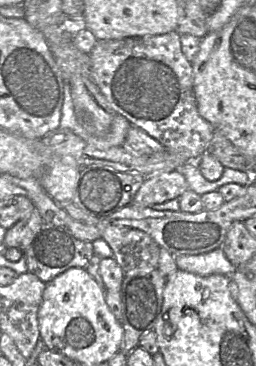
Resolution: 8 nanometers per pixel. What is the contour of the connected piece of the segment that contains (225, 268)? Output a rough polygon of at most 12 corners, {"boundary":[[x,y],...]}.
{"boundary":[[221,247],[174,257],[179,270],[199,276],[236,270]]}

